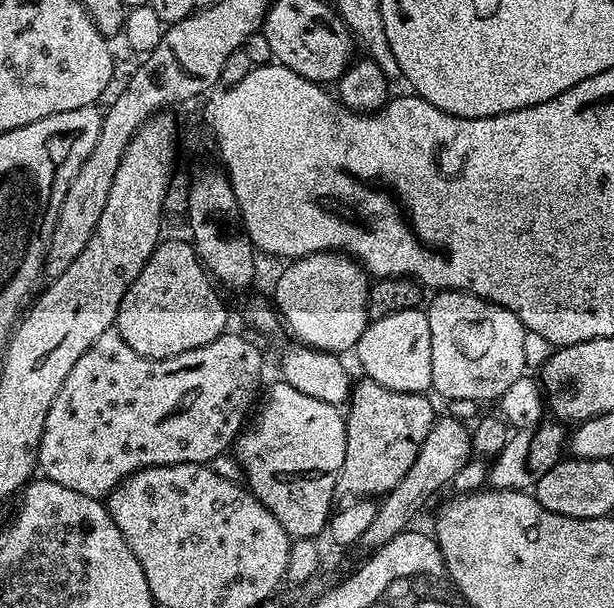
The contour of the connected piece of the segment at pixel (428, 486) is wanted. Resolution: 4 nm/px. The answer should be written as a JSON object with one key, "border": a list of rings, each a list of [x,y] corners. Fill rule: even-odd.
{"border":[[[448,417],[438,418],[431,425],[431,433],[427,433],[427,441],[419,449],[411,469],[395,485],[393,489],[387,492],[380,502],[377,503],[377,512],[375,521],[371,521],[367,531],[363,533],[360,546],[376,549],[382,547],[391,537],[395,537],[399,532],[406,530],[410,526],[409,519],[417,515],[417,510],[440,489],[441,486],[449,485],[455,473],[467,465],[473,455],[473,440],[468,426],[460,419],[451,419]]]}

